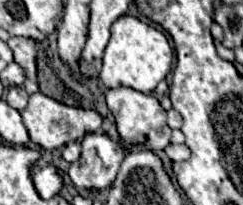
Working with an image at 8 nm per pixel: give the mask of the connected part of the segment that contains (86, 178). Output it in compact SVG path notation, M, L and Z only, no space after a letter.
M87 134L81 142L81 156L67 170L77 188L109 188L123 162L123 148L105 134Z

